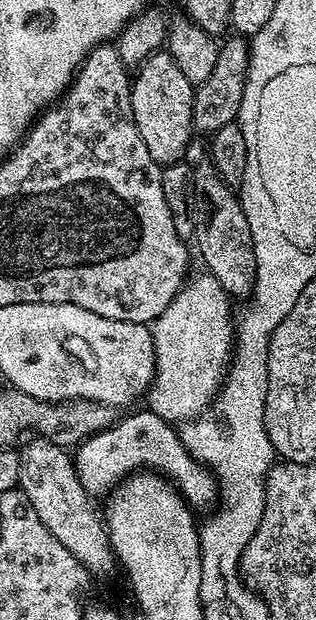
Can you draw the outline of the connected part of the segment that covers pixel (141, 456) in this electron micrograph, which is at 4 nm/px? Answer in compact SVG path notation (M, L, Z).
M148 408L126 418L124 415L110 430L99 432L82 442L75 450L75 465L83 488L90 496L108 495L118 482L141 471L168 476L174 487L180 490L182 498L193 508L207 505L219 494L217 479L189 455L180 433Z

